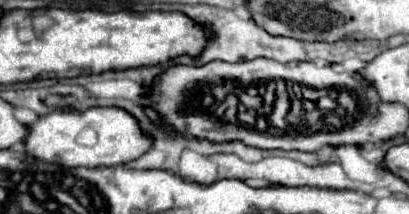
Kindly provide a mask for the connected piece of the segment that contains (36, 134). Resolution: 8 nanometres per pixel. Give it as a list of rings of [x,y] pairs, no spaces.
[[[112,106],[112,108],[88,108],[84,112],[54,110],[52,114],[46,114],[38,122],[30,124],[30,134],[24,144],[26,144],[28,154],[34,156],[36,160],[42,160],[42,162],[60,164],[64,168],[104,168],[104,166],[126,164],[126,162],[140,158],[142,154],[146,154],[152,148],[154,138],[142,132],[138,120],[130,112],[126,112],[124,108]]]

